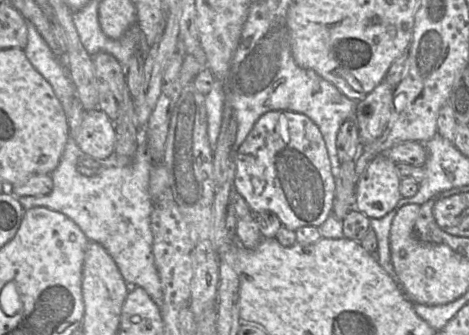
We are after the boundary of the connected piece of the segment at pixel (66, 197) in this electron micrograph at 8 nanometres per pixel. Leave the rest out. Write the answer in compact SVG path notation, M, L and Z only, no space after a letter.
M145 135L140 136L129 164L99 168L94 176L85 176L77 171L81 153L74 138L69 136L60 162L50 174L52 191L44 196L20 196L17 200L25 211L33 207L46 207L73 220L90 241L100 243L106 249L125 282L129 286L143 288L161 308L163 291L152 252L151 212L154 202L149 193L150 171L154 164L148 154Z

